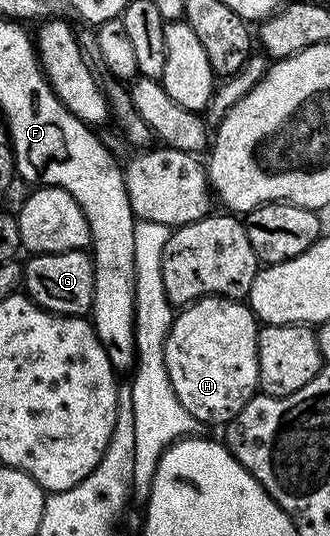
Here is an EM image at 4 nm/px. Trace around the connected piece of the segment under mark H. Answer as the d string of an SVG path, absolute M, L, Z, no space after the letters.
M207 297L197 299L179 310L174 316L174 324L164 345L164 365L168 369L168 381L172 381L172 389L176 389L176 397L180 397L180 405L192 413L199 424L219 423L225 425L244 409L249 399L253 399L258 391L258 328L259 320L245 302L237 299Z

